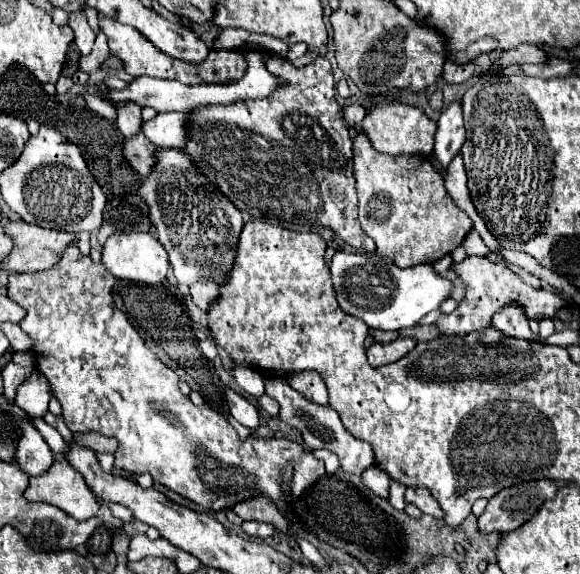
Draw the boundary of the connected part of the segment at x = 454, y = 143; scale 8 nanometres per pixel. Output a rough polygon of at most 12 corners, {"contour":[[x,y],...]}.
{"contour":[[460,101],[450,103],[436,131],[434,155],[448,167],[464,145]]}

